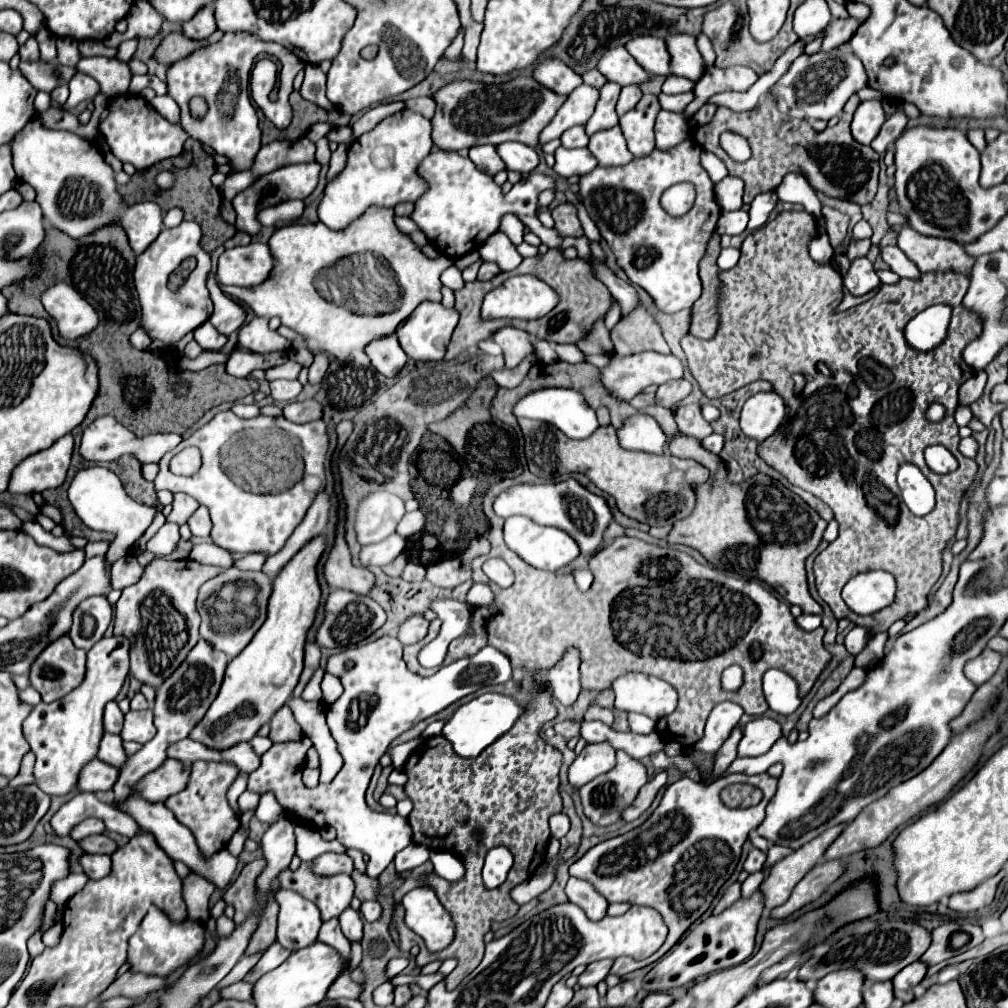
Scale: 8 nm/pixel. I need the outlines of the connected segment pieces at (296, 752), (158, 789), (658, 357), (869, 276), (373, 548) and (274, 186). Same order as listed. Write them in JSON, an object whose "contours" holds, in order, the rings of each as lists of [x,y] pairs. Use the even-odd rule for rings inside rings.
{"contours":[[[[391,630],[389,634],[381,634],[381,638],[369,636],[342,648],[339,654],[333,654],[327,660],[325,670],[335,670],[335,676],[339,676],[343,684],[343,694],[337,702],[325,706],[329,722],[333,724],[333,718],[337,722],[337,746],[343,756],[343,766],[329,784],[317,784],[315,788],[307,788],[305,784],[285,786],[283,782],[301,780],[305,752],[311,748],[311,742],[303,738],[299,742],[273,744],[263,756],[267,756],[267,770],[273,772],[273,776],[281,776],[281,784],[277,780],[271,792],[293,822],[313,830],[333,826],[337,830],[337,840],[345,848],[355,848],[369,858],[367,876],[377,878],[391,864],[395,854],[411,844],[407,818],[379,814],[365,804],[365,790],[379,758],[387,752],[389,744],[413,724],[441,712],[449,704],[483,686],[495,686],[511,680],[511,662],[497,648],[485,646],[475,656],[455,660],[449,666],[441,666],[433,676],[423,678],[409,672],[401,656],[401,642],[393,638]],[[347,660],[355,662],[353,670],[345,670]]],[[[165,760],[161,768],[149,772],[149,776],[143,776],[133,790],[143,796],[149,802],[165,802],[169,796],[181,792],[189,780],[191,768],[187,768],[179,760]]],[[[617,352],[609,354],[609,364],[601,368],[601,384],[621,402],[629,402],[639,392],[643,392],[651,384],[665,384],[667,380],[683,378],[683,364],[673,354],[657,354],[657,352],[639,352],[633,356],[619,356]]],[[[865,256],[855,258],[855,260],[851,262],[851,268],[849,268],[849,272],[845,274],[843,282],[845,282],[847,290],[849,290],[853,296],[865,296],[867,292],[875,290],[875,288],[881,284],[879,278],[877,278],[877,274],[875,274],[873,264],[871,264]]],[[[393,534],[377,544],[361,546],[359,560],[363,566],[385,566],[395,556],[399,556],[403,552],[403,548],[405,548],[405,538],[401,538],[399,534]]],[[[317,162],[288,165],[271,172],[271,174],[259,176],[247,190],[239,192],[233,198],[233,208],[237,212],[237,224],[235,226],[247,234],[259,232],[261,224],[257,222],[257,212],[261,210],[261,206],[273,206],[273,204],[277,204],[277,200],[289,200],[289,198],[305,200],[315,190],[317,180],[319,180],[319,164]]]]}

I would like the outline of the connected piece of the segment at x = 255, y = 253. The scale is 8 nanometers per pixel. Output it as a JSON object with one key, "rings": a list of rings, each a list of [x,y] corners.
{"rings":[[[251,242],[247,246],[235,246],[231,250],[225,250],[219,256],[217,280],[223,286],[257,286],[269,276],[273,266],[275,262],[269,254],[267,244]]]}

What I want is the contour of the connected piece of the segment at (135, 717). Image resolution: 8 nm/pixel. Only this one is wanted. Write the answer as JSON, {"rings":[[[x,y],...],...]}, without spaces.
{"rings":[[[129,710],[125,714],[125,724],[119,734],[123,740],[133,740],[139,744],[149,742],[155,736],[151,710]]]}

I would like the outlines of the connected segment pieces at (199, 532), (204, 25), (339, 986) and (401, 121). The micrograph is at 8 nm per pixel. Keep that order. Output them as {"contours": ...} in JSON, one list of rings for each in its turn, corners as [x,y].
{"contours":[[[[200,505],[191,518],[187,520],[187,526],[191,528],[193,536],[209,536],[211,532],[211,519],[206,507]]],[[[205,6],[201,8],[201,12],[197,12],[197,16],[193,16],[193,20],[187,20],[183,24],[183,34],[193,40],[203,40],[209,34],[213,34],[215,28],[217,26],[213,18],[213,6]]],[[[349,974],[337,976],[333,988],[329,988],[329,998],[359,998],[361,986],[349,978]]],[[[411,110],[387,116],[351,144],[345,170],[327,184],[319,202],[319,220],[331,230],[343,230],[371,204],[395,208],[399,202],[415,202],[425,192],[425,182],[419,178],[417,166],[431,148],[431,122],[427,118]]]]}

